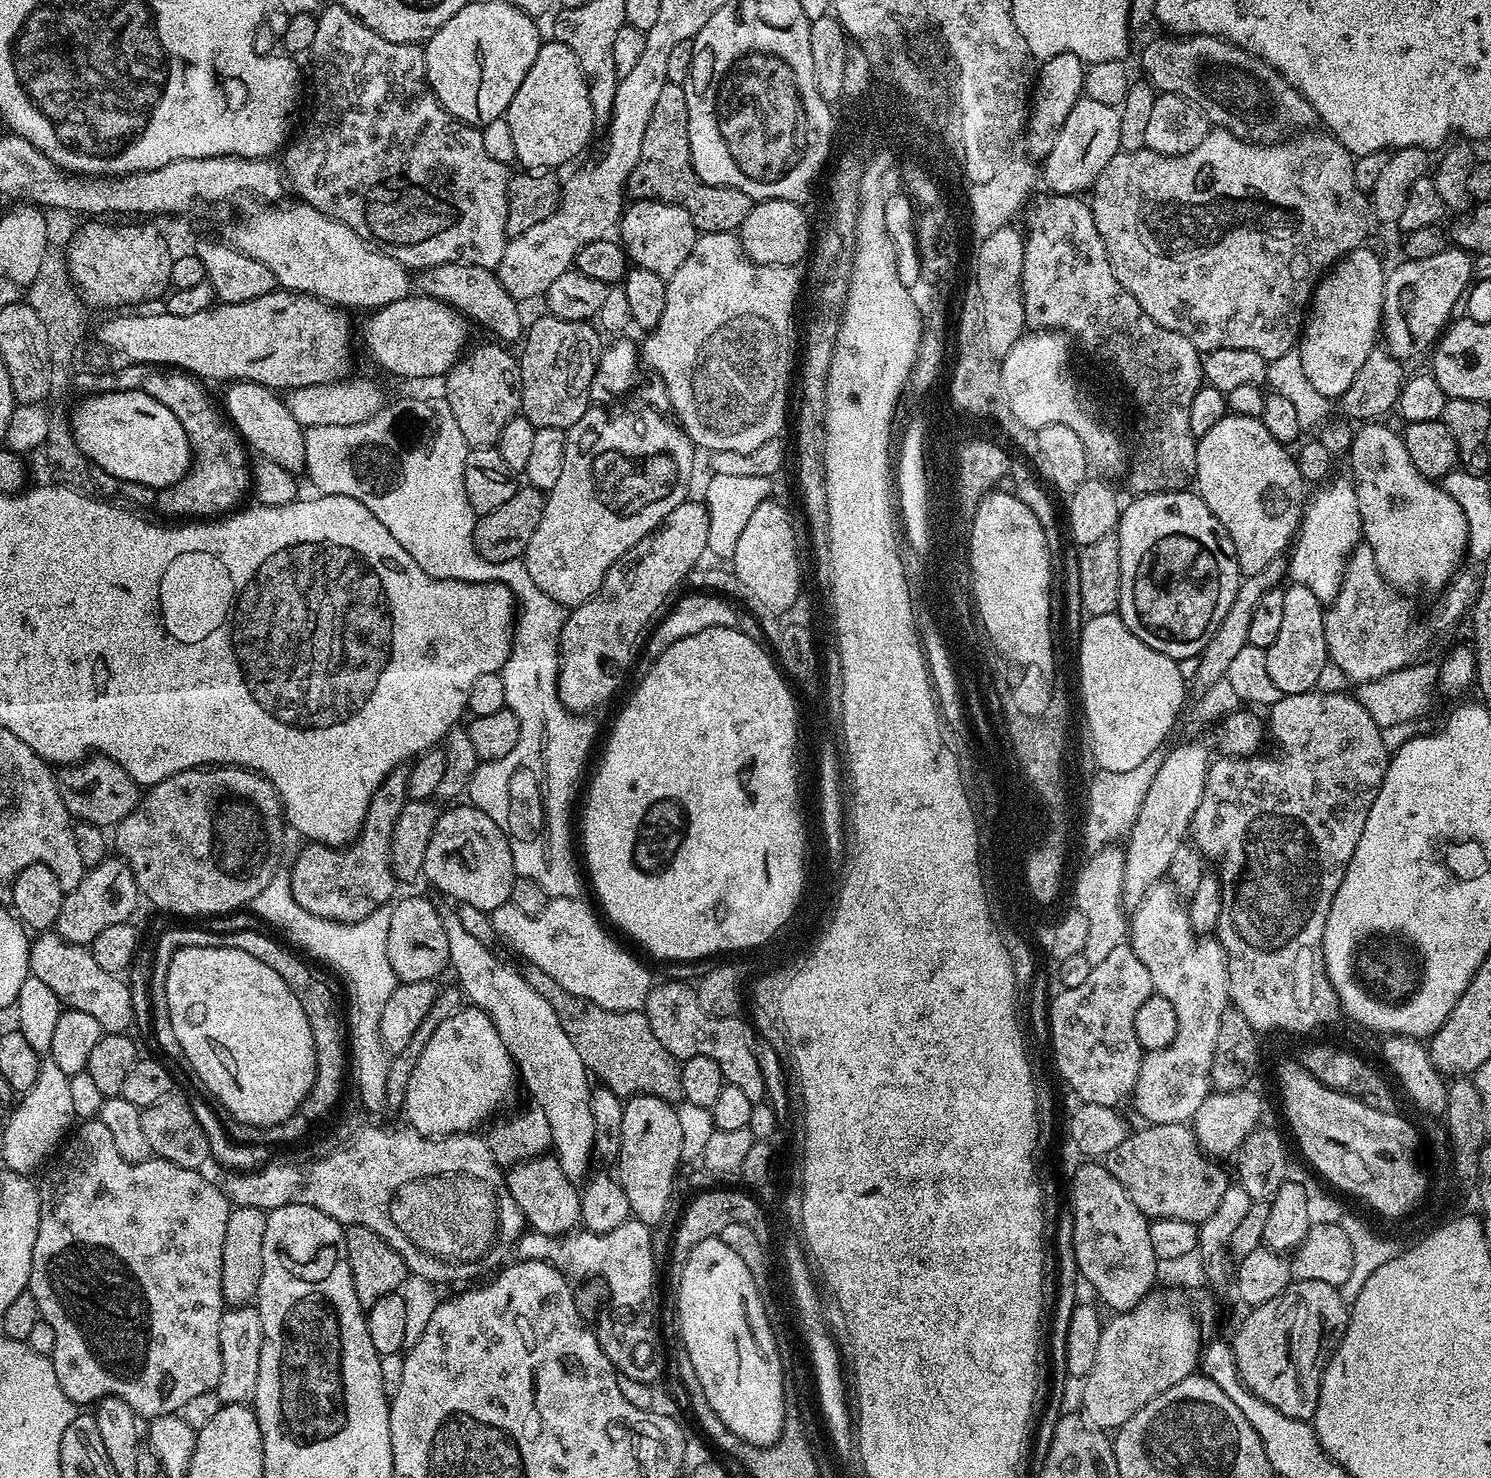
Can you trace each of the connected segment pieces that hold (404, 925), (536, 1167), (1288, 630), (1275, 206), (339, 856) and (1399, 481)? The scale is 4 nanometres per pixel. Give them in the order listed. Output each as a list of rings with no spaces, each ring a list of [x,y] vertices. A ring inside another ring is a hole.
[[[408,896],[400,905],[395,905],[390,914],[390,930],[386,938],[386,954],[390,958],[390,966],[394,966],[397,981],[409,984],[423,980],[435,981],[440,971],[449,967],[448,955],[450,946],[446,942],[446,930],[442,930],[442,915],[428,900],[420,896]]]
[[[555,1155],[526,1159],[507,1173],[508,1189],[522,1210],[527,1227],[547,1236],[567,1236],[581,1223],[581,1189],[558,1166]]]
[[[1289,583],[1284,588],[1284,611],[1282,626],[1278,638],[1274,638],[1274,646],[1266,650],[1266,669],[1270,679],[1278,686],[1283,695],[1302,694],[1313,691],[1324,672],[1329,667],[1328,647],[1324,633],[1325,605],[1306,586]]]
[[[1212,130],[1206,138],[1202,138],[1199,146],[1181,156],[1163,156],[1145,147],[1133,152],[1121,151],[1114,154],[1114,158],[1106,162],[1102,174],[1098,174],[1094,185],[1096,225],[1106,246],[1114,278],[1122,282],[1134,302],[1138,302],[1138,306],[1142,306],[1142,310],[1146,310],[1146,314],[1150,314],[1150,318],[1158,322],[1158,326],[1190,338],[1190,342],[1194,342],[1201,354],[1229,347],[1232,350],[1257,351],[1269,362],[1295,349],[1304,327],[1306,309],[1321,276],[1325,275],[1340,257],[1347,252],[1353,252],[1367,241],[1364,239],[1368,236],[1370,200],[1354,183],[1354,157],[1332,135],[1314,131],[1309,131],[1309,136],[1304,136],[1301,140],[1288,138],[1283,142],[1251,143],[1229,132]]]
[[[401,766],[395,768],[372,795],[360,835],[353,843],[343,848],[305,843],[305,848],[297,854],[290,867],[292,896],[298,906],[310,910],[310,914],[343,924],[353,924],[385,907],[398,889],[390,862],[390,842],[398,814],[402,814],[402,806],[407,800],[408,768]]]
[[[1364,422],[1355,429],[1351,456],[1350,479],[1358,494],[1362,540],[1374,554],[1378,570],[1384,575],[1384,579],[1401,593],[1411,593],[1411,588],[1429,588],[1433,594],[1439,593],[1456,575],[1461,567],[1460,559],[1465,559],[1468,551],[1467,520],[1462,507],[1441,487],[1418,474],[1414,462],[1410,462],[1403,435],[1397,429],[1395,432],[1394,429],[1387,428],[1384,422]]]

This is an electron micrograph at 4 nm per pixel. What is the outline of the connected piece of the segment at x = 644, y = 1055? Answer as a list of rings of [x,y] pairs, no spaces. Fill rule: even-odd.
[[[529,967],[526,975],[534,990],[554,1006],[554,1014],[558,1014],[558,1022],[562,1022],[566,1038],[574,1042],[574,1050],[582,1054],[582,1062],[599,1083],[622,1098],[657,1096],[669,1102],[681,1099],[680,1064],[665,1050],[662,1042],[654,1038],[654,1030],[650,1030],[650,1022],[643,1011],[608,1012],[586,998],[570,994],[570,990],[562,990],[546,970]]]

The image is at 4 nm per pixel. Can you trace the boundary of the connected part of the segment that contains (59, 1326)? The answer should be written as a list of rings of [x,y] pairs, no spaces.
[[[99,1118],[77,1123],[74,1131],[67,1137],[66,1143],[59,1149],[59,1156],[60,1161],[57,1162],[56,1169],[45,1178],[44,1185],[41,1183],[38,1188],[40,1194],[38,1238],[34,1238],[34,1262],[30,1266],[30,1278],[28,1279],[28,1291],[31,1292],[34,1300],[37,1302],[37,1307],[40,1310],[40,1319],[46,1321],[50,1326],[54,1326],[55,1348],[50,1359],[54,1366],[54,1372],[58,1374],[59,1385],[66,1390],[66,1396],[77,1406],[83,1406],[83,1404],[92,1406],[102,1398],[117,1396],[122,1398],[122,1402],[126,1402],[126,1406],[130,1406],[130,1410],[134,1410],[137,1417],[140,1418],[145,1418],[144,1416],[155,1418],[157,1416],[170,1416],[179,1413],[186,1406],[186,1402],[190,1402],[190,1398],[195,1398],[197,1394],[206,1394],[213,1391],[218,1386],[218,1378],[222,1378],[222,1346],[219,1342],[219,1334],[222,1314],[226,1310],[224,1295],[222,1294],[222,1244],[226,1242],[226,1222],[228,1221],[228,1213],[230,1211],[228,1199],[224,1196],[224,1189],[217,1185],[215,1188],[203,1176],[205,1174],[203,1171],[195,1168],[183,1168],[169,1160],[153,1158],[146,1162],[138,1162],[137,1164],[126,1162],[126,1158],[122,1158],[122,1154],[118,1154],[118,1149],[114,1147],[114,1137],[110,1135],[109,1128],[102,1126]]]

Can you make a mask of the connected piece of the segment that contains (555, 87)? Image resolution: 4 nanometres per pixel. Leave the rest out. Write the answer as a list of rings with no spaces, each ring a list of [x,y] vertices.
[[[554,39],[541,43],[538,58],[534,58],[534,66],[526,70],[522,86],[518,86],[514,98],[510,98],[506,119],[514,134],[516,164],[524,170],[556,170],[552,168],[560,168],[563,164],[570,163],[591,142],[596,119],[590,106],[588,77],[582,74],[578,58],[574,58],[574,50],[570,50],[570,46],[560,44]]]

